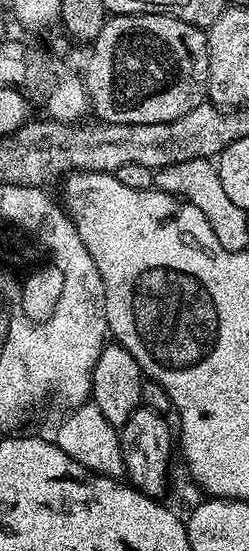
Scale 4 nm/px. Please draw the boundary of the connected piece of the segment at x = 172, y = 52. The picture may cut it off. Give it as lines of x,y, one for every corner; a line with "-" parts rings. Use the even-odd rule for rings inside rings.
114,16
104,21
98,38
90,45
88,69
83,69
95,119
106,124
169,124
194,106
205,103
208,94
208,34
173,16

